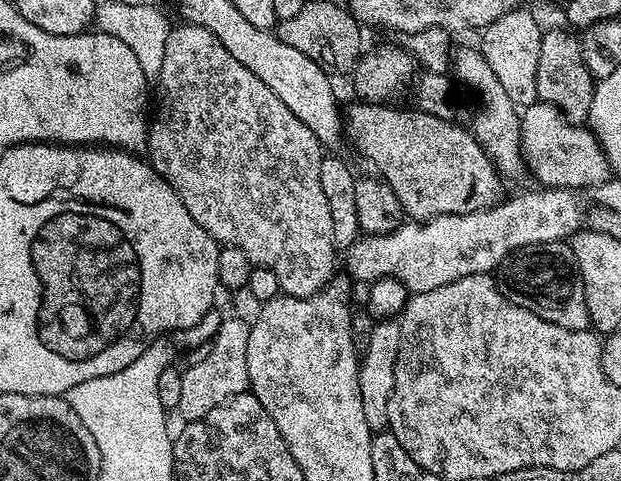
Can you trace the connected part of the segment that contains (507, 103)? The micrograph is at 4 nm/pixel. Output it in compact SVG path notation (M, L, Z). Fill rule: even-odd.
M474 45L463 46L454 51L453 74L456 79L460 78L477 97L480 98L479 111L475 119L469 123L469 129L476 140L485 148L485 152L491 158L491 163L504 175L512 174L519 178L525 174L525 159L523 156L523 141L519 131L519 120L521 117L520 107L516 106L513 100L509 100L508 93L501 88L488 60L479 48Z

